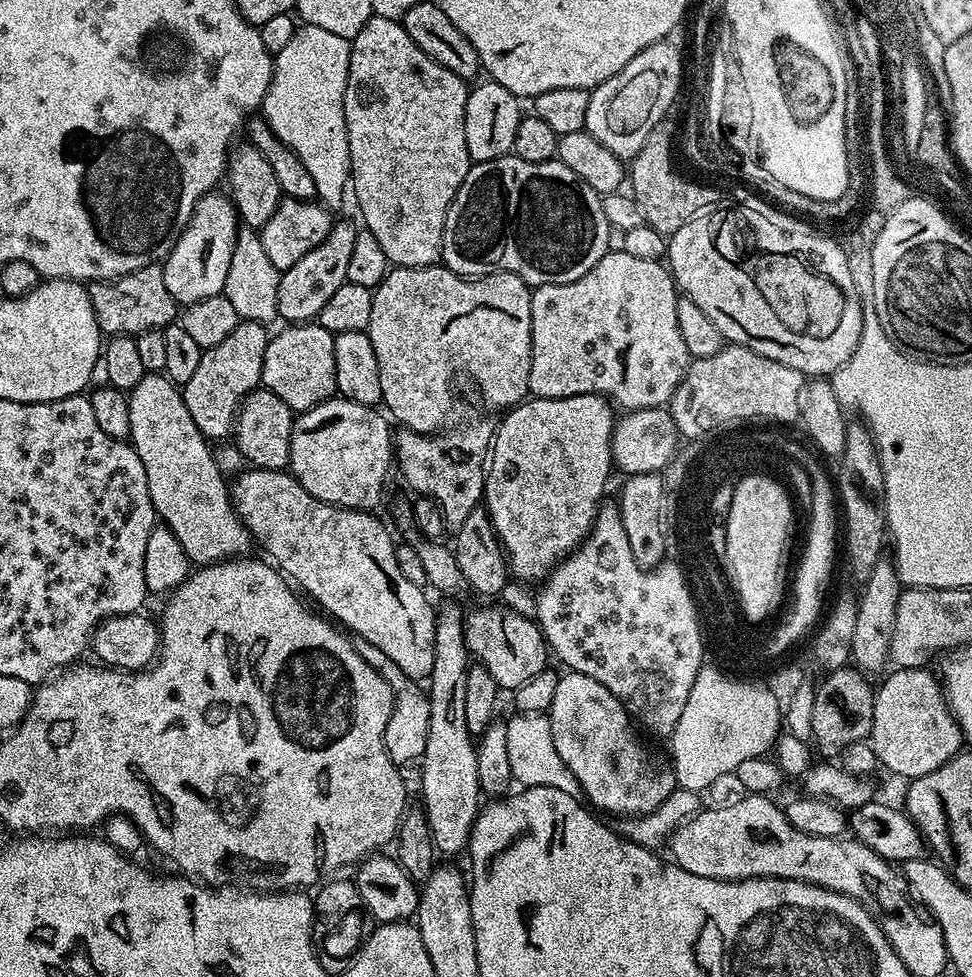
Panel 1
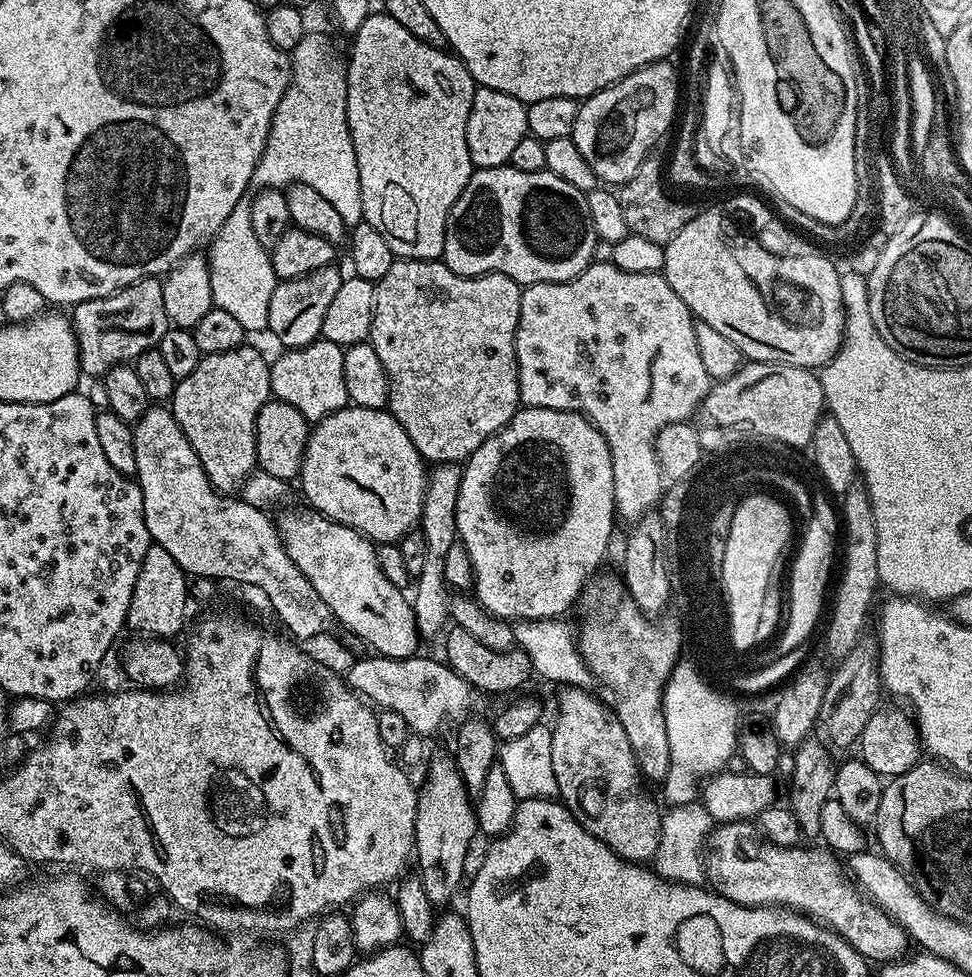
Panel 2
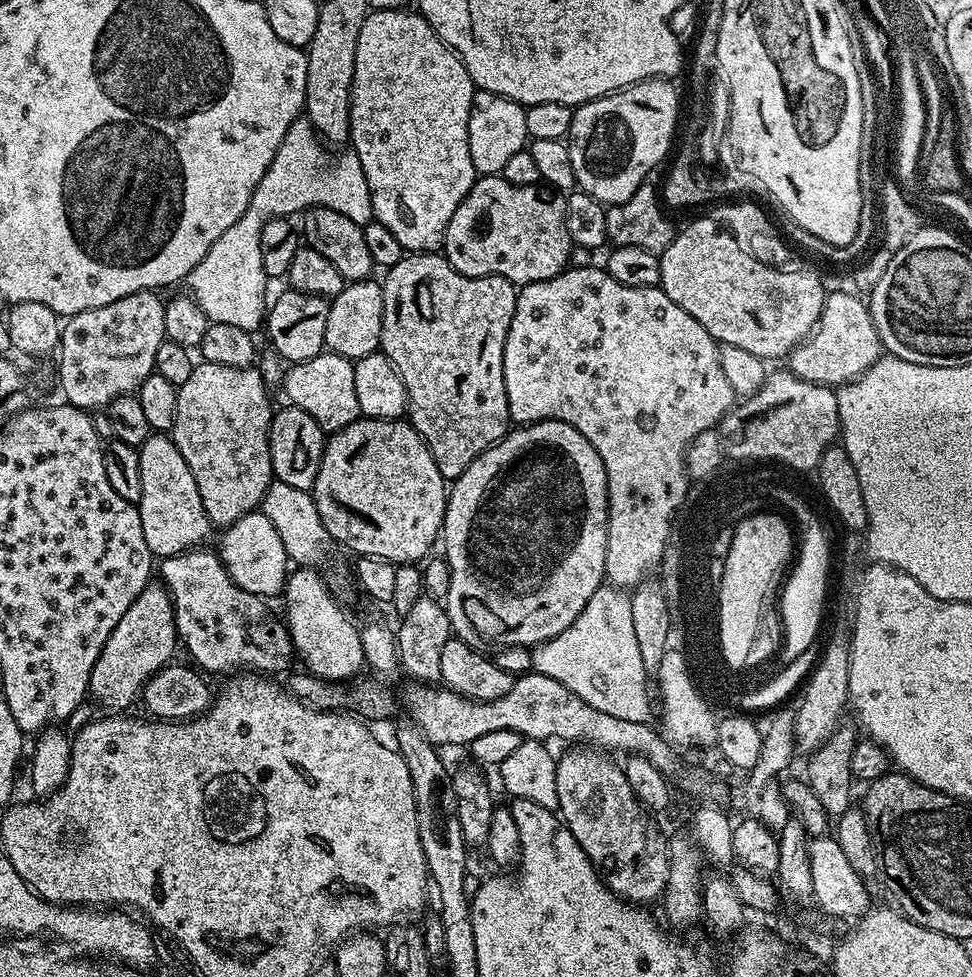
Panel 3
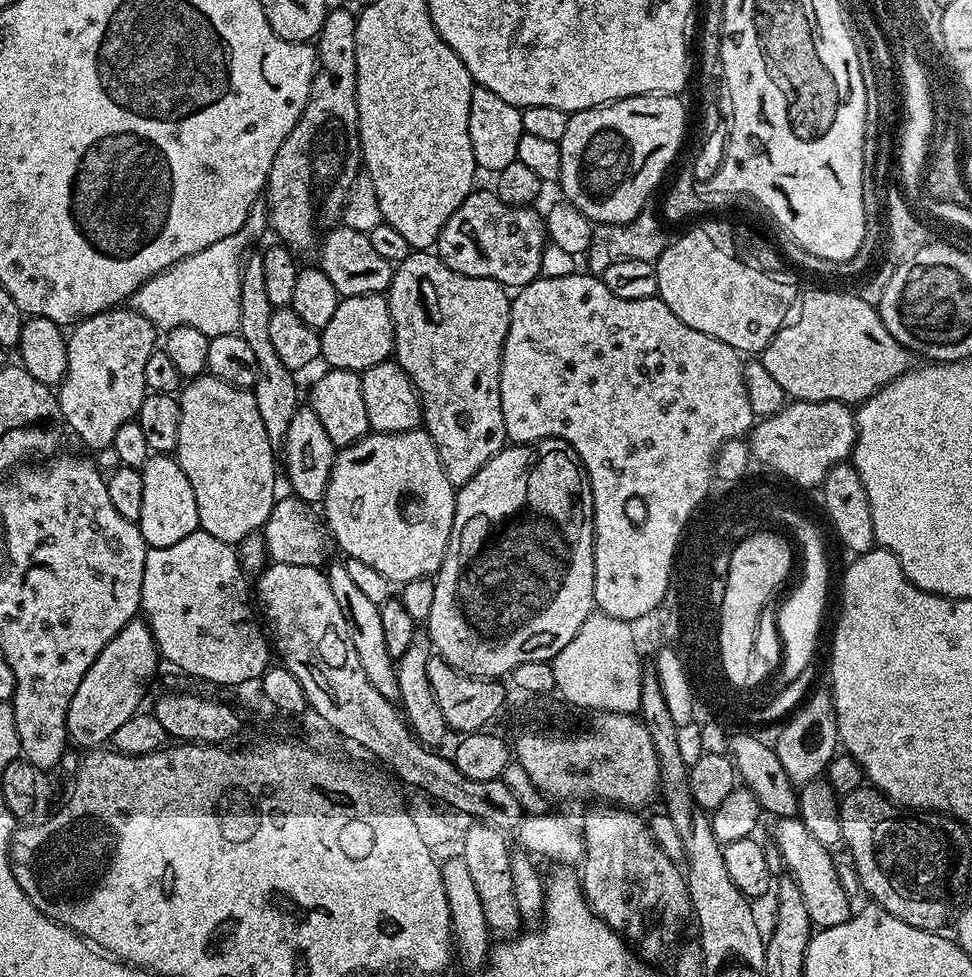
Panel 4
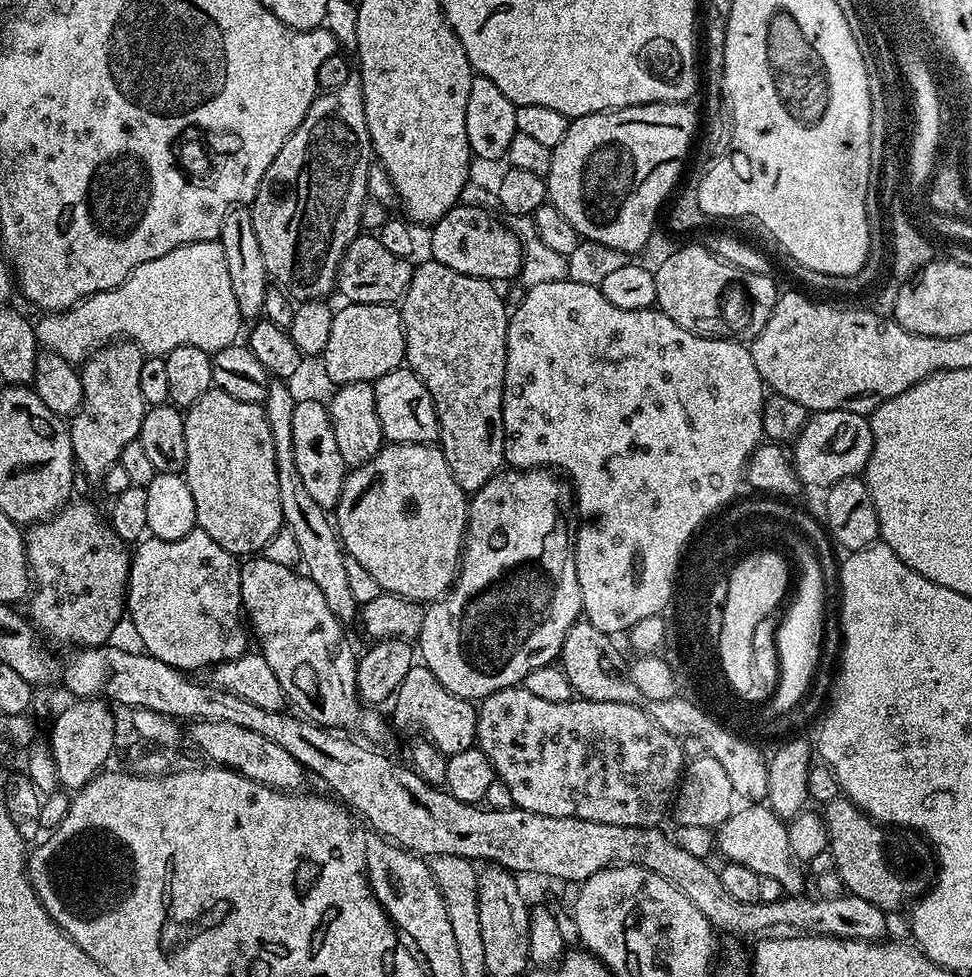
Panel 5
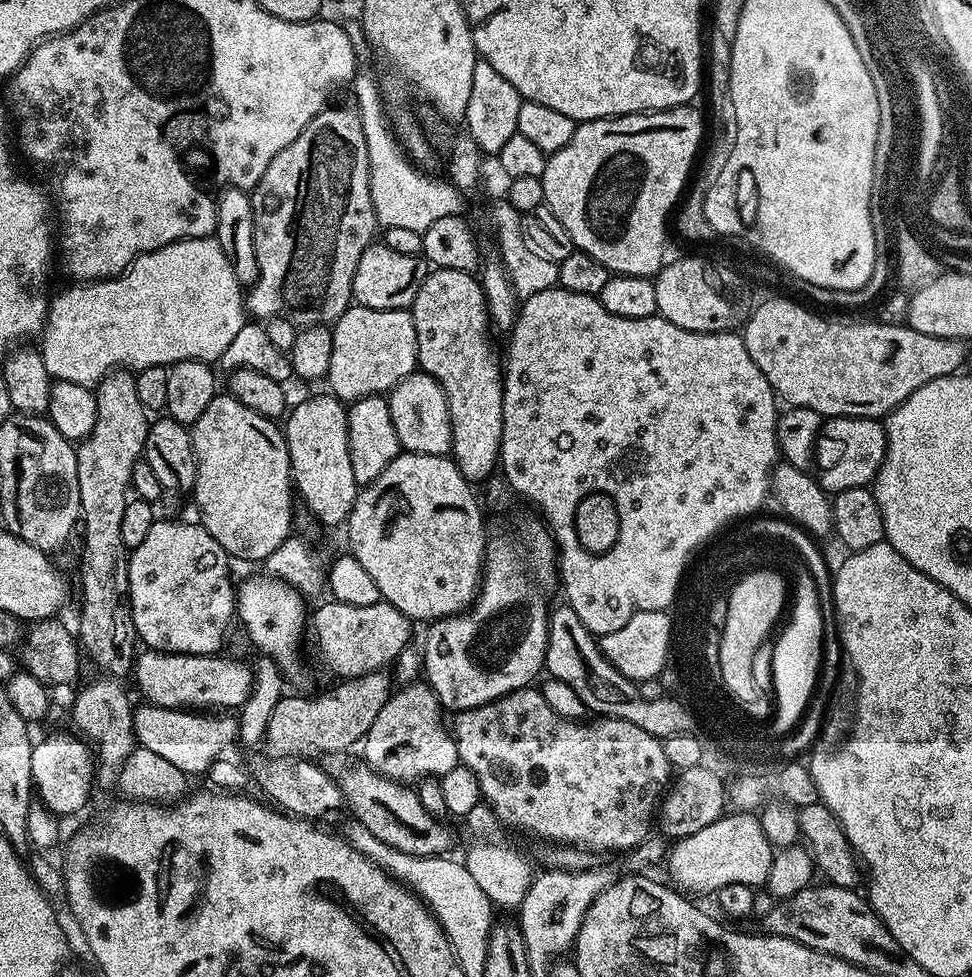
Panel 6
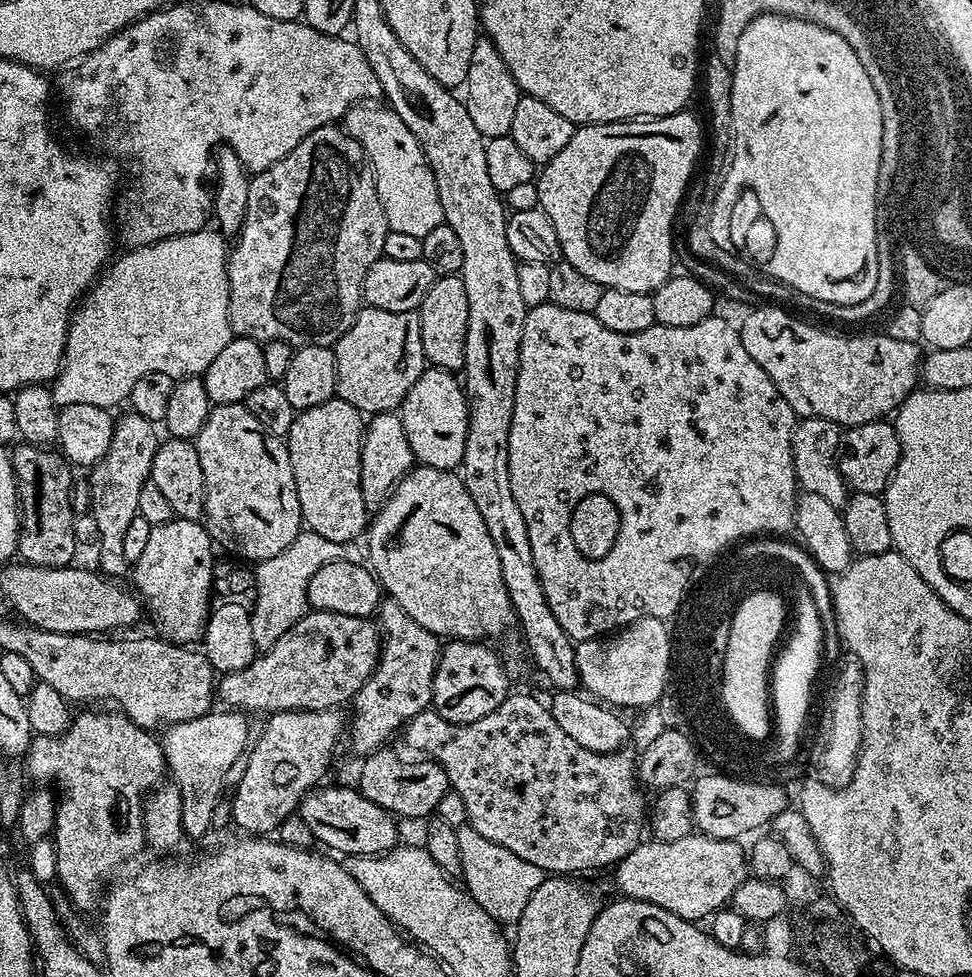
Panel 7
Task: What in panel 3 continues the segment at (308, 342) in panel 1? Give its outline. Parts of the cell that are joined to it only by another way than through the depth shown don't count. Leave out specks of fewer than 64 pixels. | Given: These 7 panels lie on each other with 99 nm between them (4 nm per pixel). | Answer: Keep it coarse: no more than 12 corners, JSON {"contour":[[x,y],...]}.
{"contour":[[325,350],[282,392],[326,434],[361,419],[354,363]]}

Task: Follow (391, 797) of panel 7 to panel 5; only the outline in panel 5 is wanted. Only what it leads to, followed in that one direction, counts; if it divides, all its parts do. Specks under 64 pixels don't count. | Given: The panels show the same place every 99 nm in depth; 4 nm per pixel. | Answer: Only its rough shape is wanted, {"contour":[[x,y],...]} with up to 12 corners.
{"contour":[[422,662],[396,691],[391,723],[420,727],[446,757],[476,744],[477,705]]}

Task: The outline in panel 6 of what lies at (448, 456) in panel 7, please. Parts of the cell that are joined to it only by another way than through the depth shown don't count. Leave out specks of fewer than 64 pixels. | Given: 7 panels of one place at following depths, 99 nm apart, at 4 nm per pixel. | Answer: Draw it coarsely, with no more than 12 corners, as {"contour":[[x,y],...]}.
{"contour":[[422,370],[387,393],[405,452],[448,456],[442,386]]}

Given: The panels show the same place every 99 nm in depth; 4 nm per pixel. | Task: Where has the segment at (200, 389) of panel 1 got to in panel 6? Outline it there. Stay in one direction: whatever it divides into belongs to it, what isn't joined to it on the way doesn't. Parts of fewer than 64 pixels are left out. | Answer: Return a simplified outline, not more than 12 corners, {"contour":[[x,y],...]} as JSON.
{"contour":[[227,394],[191,425],[199,523],[263,562],[293,531],[283,431]]}

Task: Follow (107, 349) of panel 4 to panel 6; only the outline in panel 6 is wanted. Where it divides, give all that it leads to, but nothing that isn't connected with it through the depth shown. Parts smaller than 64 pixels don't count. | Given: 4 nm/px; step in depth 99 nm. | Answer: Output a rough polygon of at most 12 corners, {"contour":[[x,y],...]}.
{"contour":[[131,371],[96,385],[75,445],[84,553],[78,640],[134,668],[122,514],[149,413]]}

